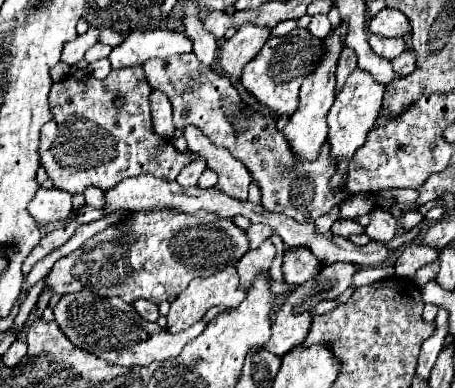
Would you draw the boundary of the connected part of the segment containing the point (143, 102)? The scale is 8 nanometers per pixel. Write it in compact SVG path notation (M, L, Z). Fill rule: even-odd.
M141 66L113 70L105 80L89 74L75 78L71 74L53 82L49 92L53 118L41 128L39 142L39 160L53 186L69 194L83 194L89 186L109 190L121 180L139 174L175 180L189 162L189 152L177 152L167 138L155 134L149 114L149 94L151 86ZM117 100L123 100L123 106L117 106Z

